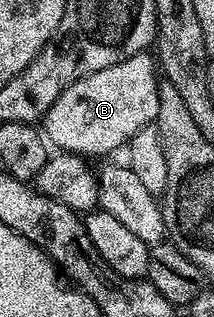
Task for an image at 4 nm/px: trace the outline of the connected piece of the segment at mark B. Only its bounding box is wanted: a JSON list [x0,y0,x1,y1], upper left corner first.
[43,53,159,155]

